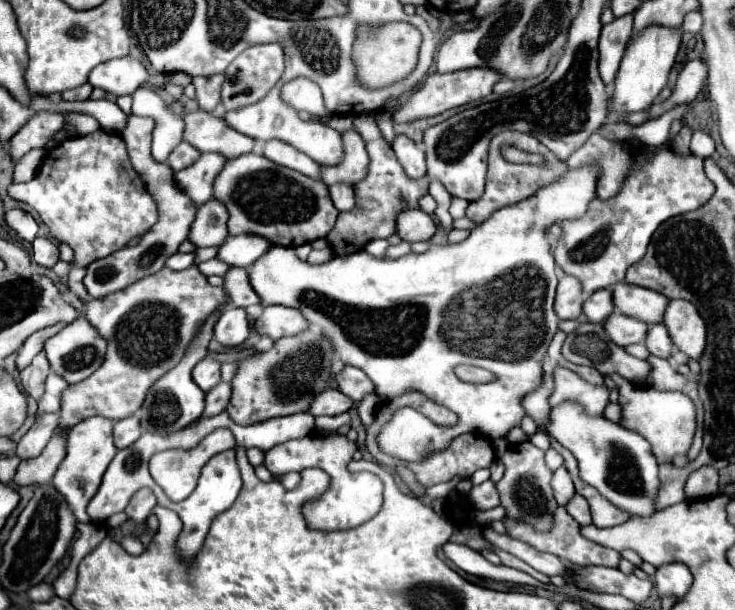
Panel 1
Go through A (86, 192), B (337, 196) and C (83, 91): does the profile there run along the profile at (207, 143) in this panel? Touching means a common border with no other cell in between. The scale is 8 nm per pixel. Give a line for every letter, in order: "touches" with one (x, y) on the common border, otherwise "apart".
A: apart
B: apart
C: apart

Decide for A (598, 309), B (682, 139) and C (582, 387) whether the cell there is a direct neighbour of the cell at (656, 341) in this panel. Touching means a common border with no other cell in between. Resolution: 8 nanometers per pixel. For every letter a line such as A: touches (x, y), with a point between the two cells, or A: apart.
A: apart
B: apart
C: apart

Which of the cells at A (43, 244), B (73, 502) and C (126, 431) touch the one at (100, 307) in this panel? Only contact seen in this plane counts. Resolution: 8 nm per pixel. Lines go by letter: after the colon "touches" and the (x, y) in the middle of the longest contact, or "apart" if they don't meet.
A: apart
B: touches (88, 418)
C: touches (125, 417)

